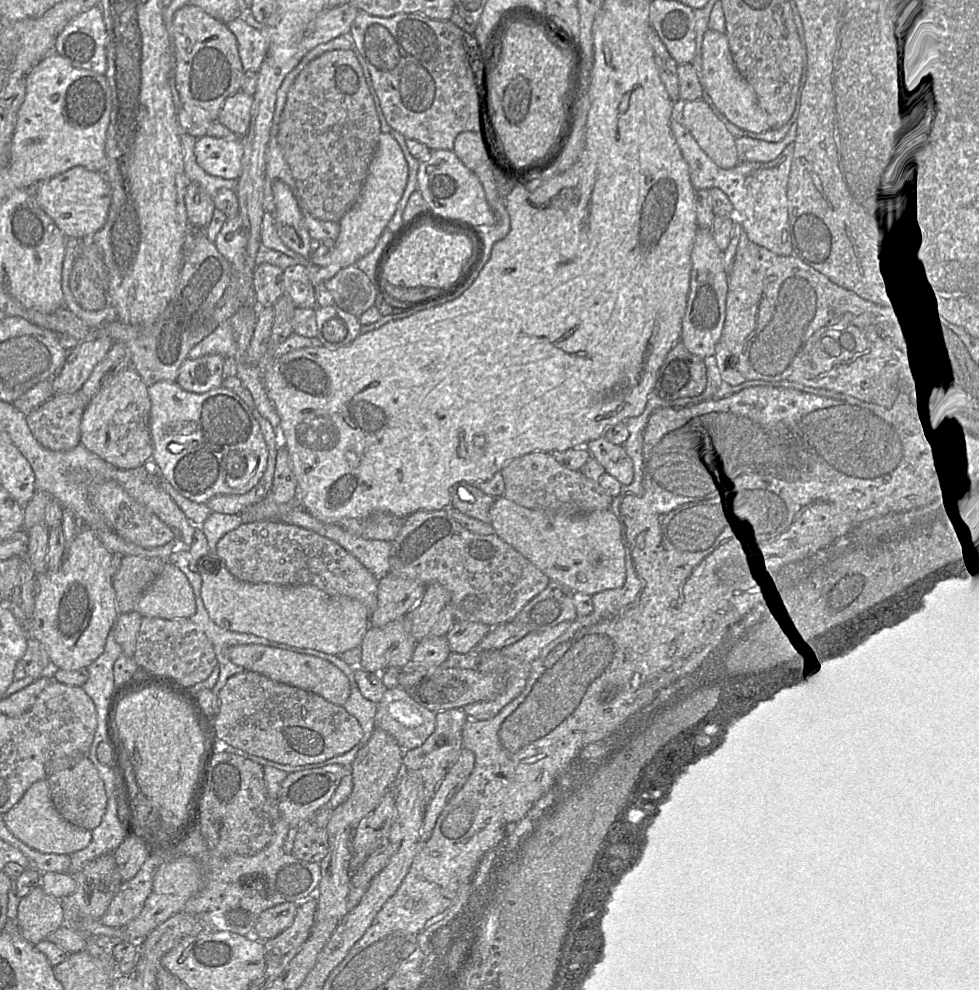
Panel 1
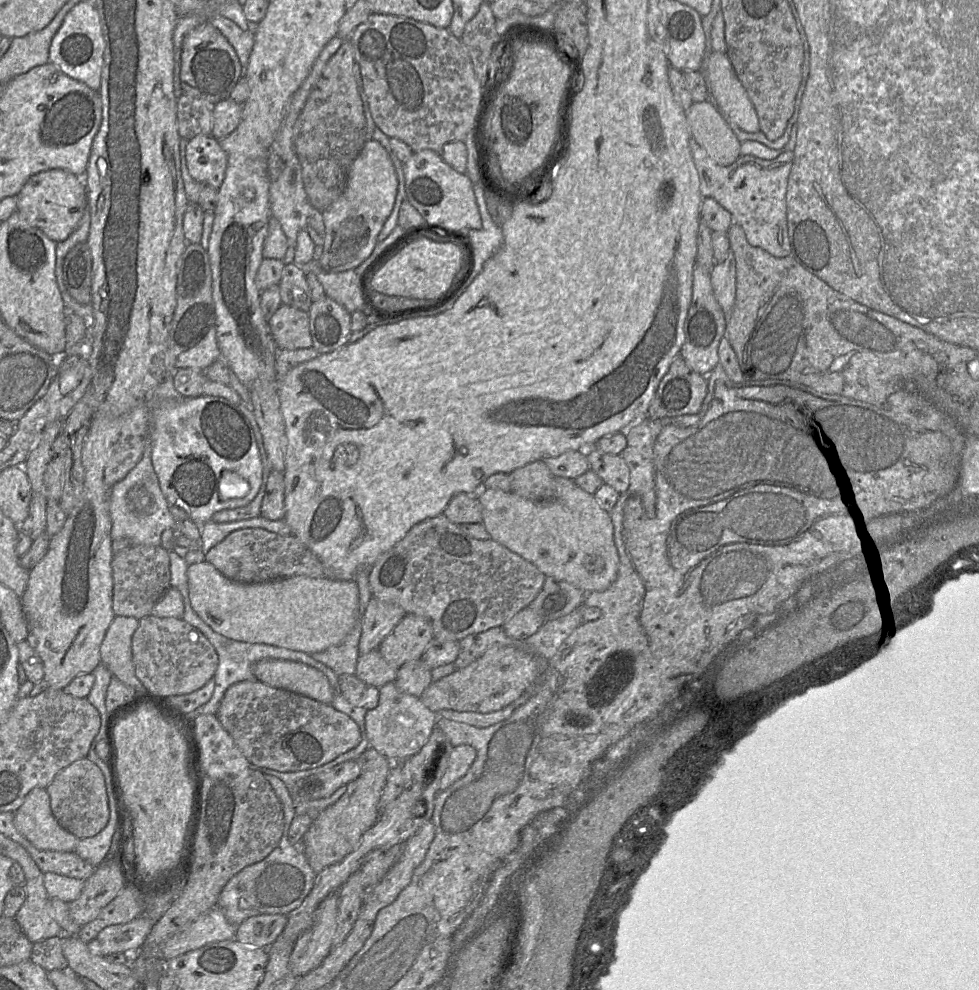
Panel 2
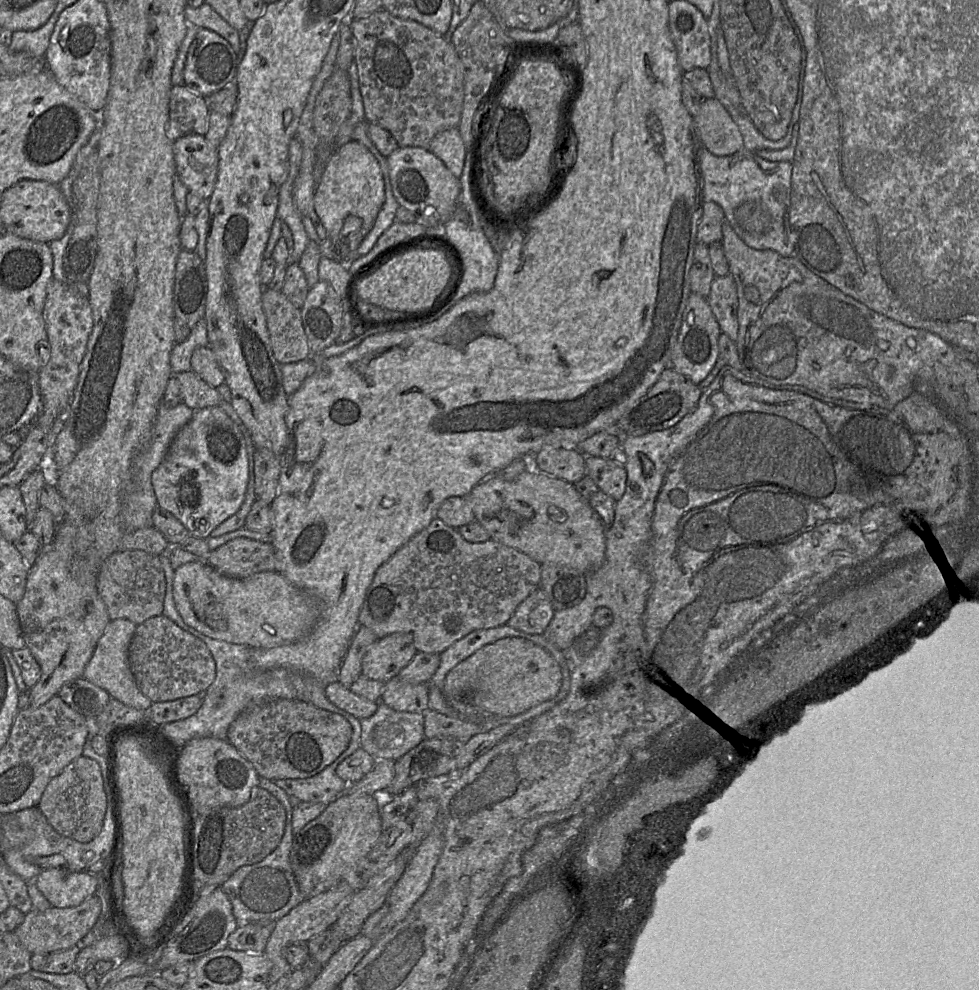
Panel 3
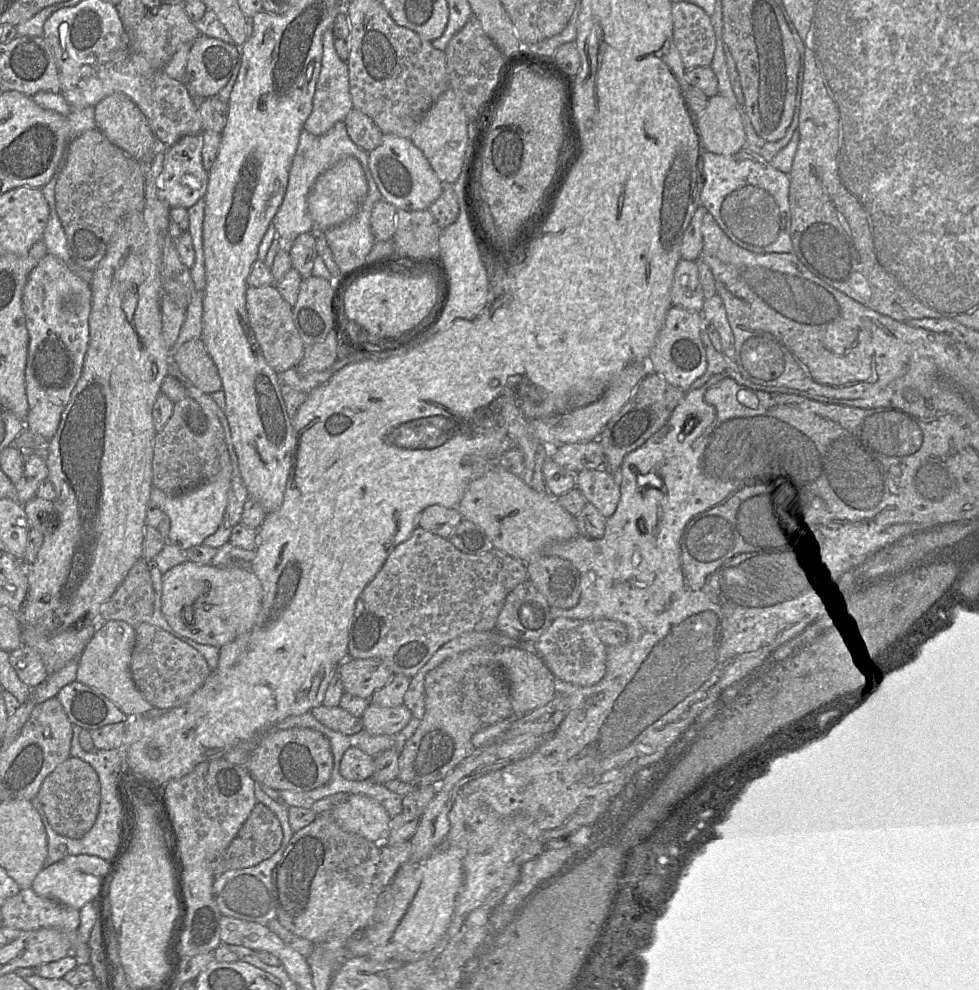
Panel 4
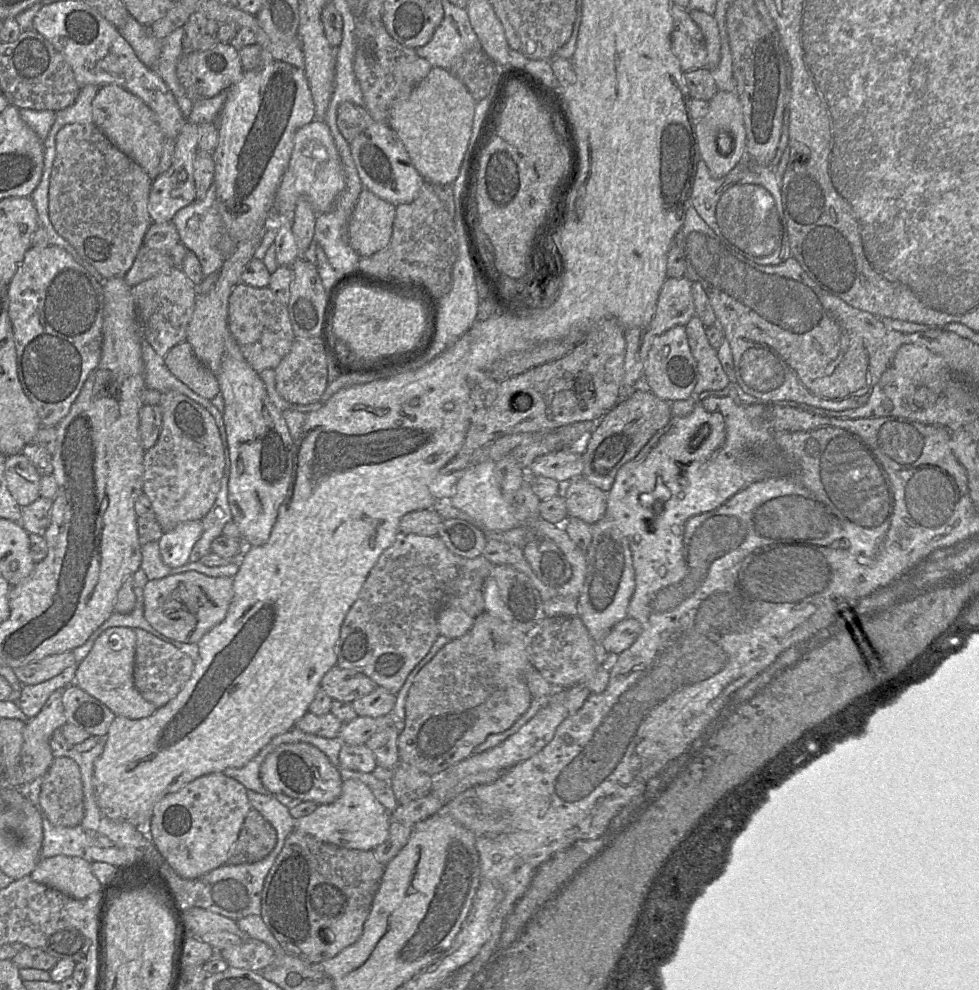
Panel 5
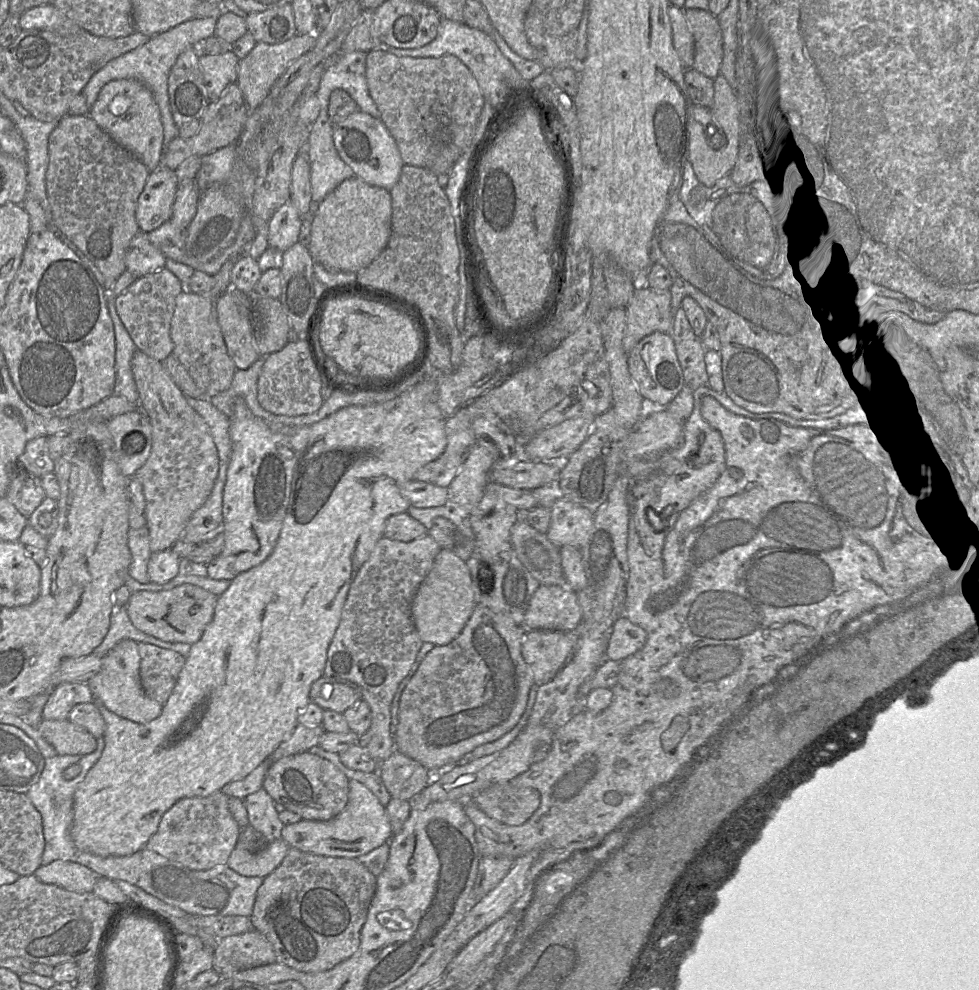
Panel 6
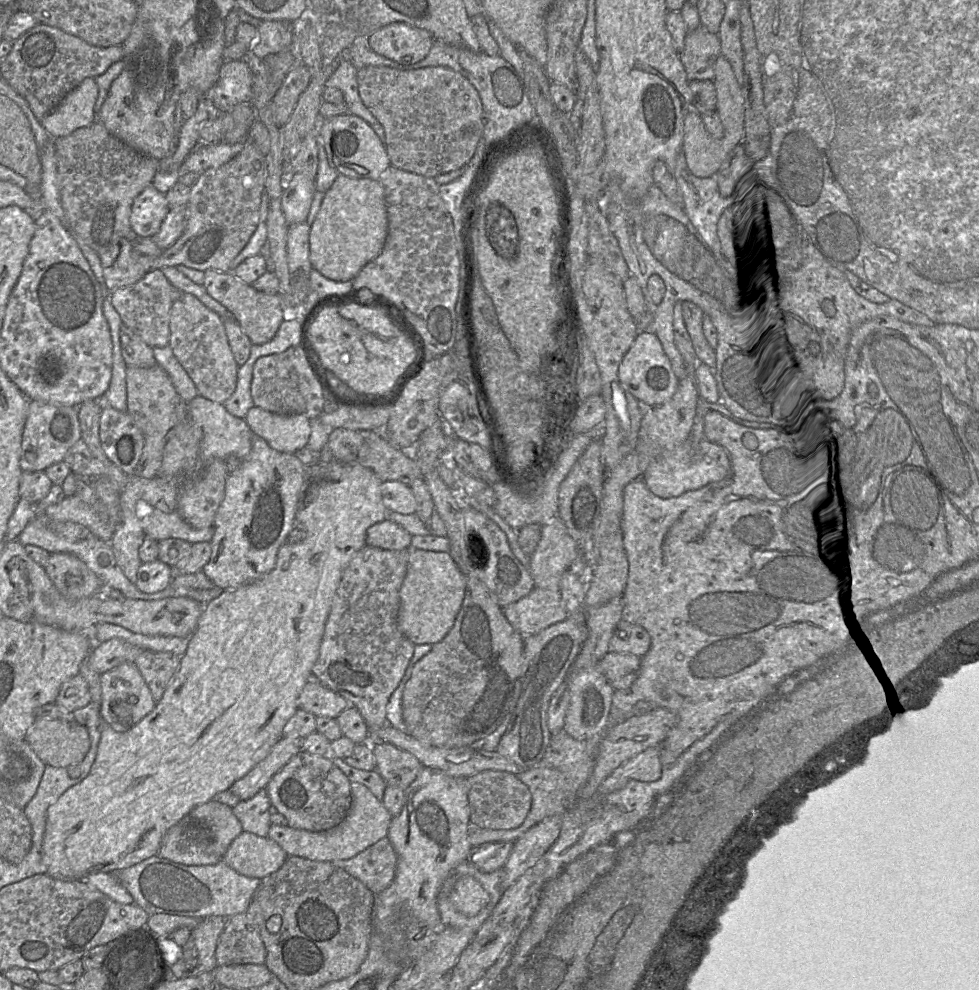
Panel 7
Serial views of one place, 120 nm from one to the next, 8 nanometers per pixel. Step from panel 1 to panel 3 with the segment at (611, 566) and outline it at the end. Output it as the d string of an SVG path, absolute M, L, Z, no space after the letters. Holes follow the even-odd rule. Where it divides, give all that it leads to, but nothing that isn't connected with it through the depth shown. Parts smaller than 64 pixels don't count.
M532 465L510 481L498 476L487 477L474 486L468 496L468 501L475 521L488 532L491 540L516 549L539 564L559 564L586 575L599 569L605 561L606 528L588 500L582 497L572 483L542 473L534 469Z

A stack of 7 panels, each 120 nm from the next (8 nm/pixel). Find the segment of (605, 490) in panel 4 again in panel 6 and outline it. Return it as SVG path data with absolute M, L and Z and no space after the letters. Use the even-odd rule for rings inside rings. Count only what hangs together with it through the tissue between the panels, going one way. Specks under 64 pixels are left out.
M560 496L551 507L546 535L559 548L565 545L581 548L592 528L594 516L587 508Z

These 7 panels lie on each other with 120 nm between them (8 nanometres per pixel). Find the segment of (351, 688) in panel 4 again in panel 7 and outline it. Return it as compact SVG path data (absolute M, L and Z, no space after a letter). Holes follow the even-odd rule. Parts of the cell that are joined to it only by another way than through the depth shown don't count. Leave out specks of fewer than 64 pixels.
M307 682L298 698L298 706L316 717L336 719L341 712L351 707L344 697L323 686L319 682Z

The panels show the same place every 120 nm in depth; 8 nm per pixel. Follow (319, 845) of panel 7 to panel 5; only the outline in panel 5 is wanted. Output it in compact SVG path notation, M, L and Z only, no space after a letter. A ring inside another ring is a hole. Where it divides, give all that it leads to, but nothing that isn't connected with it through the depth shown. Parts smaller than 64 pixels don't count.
M349 779L343 782L342 793L335 802L319 805L310 815L296 819L294 830L342 848L373 851L388 839L390 815L367 785L359 780Z

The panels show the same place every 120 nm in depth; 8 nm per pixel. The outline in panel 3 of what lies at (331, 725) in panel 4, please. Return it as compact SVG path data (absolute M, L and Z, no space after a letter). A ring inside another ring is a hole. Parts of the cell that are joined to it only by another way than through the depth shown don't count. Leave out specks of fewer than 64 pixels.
M338 681L329 684L325 693L335 706L360 720L371 717L378 708L377 702L356 695Z

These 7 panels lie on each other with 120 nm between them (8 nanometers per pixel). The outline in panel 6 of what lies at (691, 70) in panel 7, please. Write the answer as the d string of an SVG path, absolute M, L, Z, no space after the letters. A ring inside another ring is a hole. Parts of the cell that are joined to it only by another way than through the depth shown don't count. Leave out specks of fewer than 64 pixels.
M684 8L684 15L694 38L693 69L715 79L723 60L723 36L719 22L712 13Z

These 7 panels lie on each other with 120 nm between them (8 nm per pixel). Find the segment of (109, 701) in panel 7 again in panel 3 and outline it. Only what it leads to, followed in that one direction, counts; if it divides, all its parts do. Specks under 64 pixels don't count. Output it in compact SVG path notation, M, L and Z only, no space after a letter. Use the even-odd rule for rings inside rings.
M128 619L110 620L99 639L82 677L108 692L110 697L137 710L146 710L153 703L146 697L135 680L129 664L129 646L137 625Z

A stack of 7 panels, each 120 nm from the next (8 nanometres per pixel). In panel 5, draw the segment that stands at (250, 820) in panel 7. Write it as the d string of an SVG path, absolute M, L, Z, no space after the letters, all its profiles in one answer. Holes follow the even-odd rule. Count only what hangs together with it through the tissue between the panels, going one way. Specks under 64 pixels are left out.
M247 790L247 797L251 808L257 810L276 829L277 844L272 854L279 854L286 838L293 832L296 820L291 816L289 808L281 804L271 793L260 794Z

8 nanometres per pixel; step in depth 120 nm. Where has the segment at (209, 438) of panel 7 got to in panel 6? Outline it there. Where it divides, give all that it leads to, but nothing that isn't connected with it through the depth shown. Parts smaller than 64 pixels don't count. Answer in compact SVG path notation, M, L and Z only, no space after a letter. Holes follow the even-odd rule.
M187 397L188 404L204 419L217 448L219 466L228 468L232 442L229 434L230 419L209 399Z

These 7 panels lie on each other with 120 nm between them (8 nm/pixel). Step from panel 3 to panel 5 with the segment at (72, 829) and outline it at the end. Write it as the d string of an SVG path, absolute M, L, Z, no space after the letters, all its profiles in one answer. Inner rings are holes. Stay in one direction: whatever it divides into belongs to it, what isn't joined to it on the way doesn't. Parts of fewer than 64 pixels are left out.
M68 757L55 758L42 777L40 804L55 826L75 827L84 817L83 784L79 766Z

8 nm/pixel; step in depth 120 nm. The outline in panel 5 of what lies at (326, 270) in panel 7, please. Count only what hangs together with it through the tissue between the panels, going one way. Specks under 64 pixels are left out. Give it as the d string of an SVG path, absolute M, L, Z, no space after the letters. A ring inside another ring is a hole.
M363 188L348 221L349 243L360 257L384 249L390 242L396 205Z

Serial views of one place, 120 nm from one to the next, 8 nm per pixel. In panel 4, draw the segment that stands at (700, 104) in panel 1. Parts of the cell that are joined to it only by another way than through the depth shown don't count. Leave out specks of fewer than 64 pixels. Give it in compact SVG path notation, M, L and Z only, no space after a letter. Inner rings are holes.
M719 94L709 98L706 109L696 118L696 127L710 153L733 155L745 147L742 115L736 106Z

